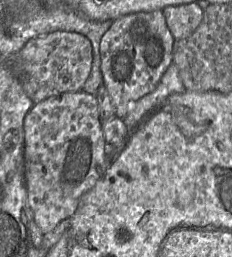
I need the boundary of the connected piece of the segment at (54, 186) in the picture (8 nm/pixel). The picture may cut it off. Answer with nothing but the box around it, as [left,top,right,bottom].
[24,90,108,234]

